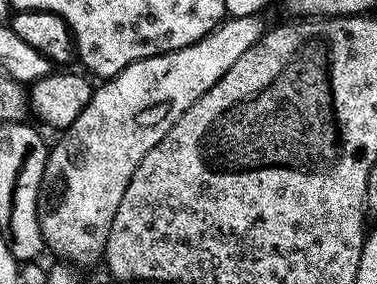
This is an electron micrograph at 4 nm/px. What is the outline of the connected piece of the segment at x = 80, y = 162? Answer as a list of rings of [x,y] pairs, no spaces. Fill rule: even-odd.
[[[228,16],[209,35],[189,47],[172,53],[129,63],[125,71],[106,78],[94,86],[89,103],[69,127],[58,134],[59,142],[50,146],[47,172],[59,176],[63,190],[52,209],[39,214],[44,246],[56,253],[56,258],[76,267],[95,265],[103,261],[109,227],[125,187],[133,179],[133,171],[165,139],[165,135],[257,43],[265,32],[262,16]]]

